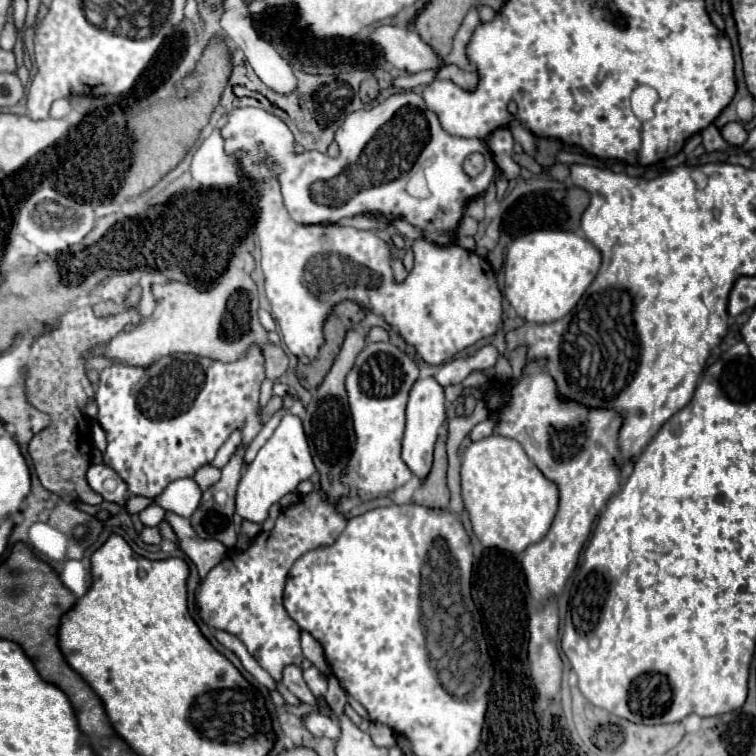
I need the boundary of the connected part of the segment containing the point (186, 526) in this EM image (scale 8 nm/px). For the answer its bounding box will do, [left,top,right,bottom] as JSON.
[165,511,227,579]

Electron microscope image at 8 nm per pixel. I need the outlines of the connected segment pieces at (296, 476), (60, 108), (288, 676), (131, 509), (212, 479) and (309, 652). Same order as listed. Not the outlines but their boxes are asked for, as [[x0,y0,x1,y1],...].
[[235,413,315,523],[51,99,71,119],[281,665,317,705],[123,495,151,513],[193,465,221,491],[301,631,327,673]]

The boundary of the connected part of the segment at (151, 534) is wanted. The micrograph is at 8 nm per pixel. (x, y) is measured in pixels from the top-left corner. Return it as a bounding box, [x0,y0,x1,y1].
[139,527,161,545]

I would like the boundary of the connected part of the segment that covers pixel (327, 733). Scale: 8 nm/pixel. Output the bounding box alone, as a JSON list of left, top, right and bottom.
[301,711,341,739]

